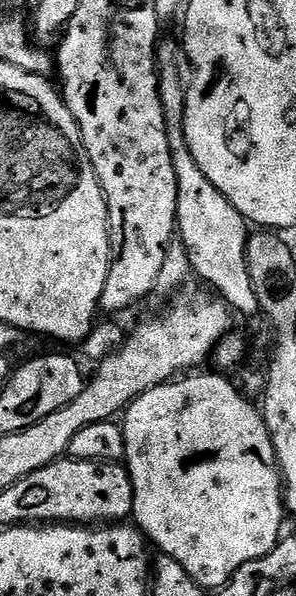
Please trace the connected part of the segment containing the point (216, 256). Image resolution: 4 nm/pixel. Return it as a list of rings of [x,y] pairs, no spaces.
[[[160,41],[157,47],[157,65],[161,108],[169,136],[169,152],[173,156],[173,172],[177,172],[176,229],[180,243],[187,253],[192,271],[196,271],[211,284],[232,311],[243,316],[257,316],[260,309],[246,256],[246,246],[251,235],[249,224],[241,216],[241,212],[237,212],[237,208],[229,204],[227,197],[217,188],[213,188],[209,176],[205,176],[205,172],[201,172],[201,167],[197,165],[197,160],[193,160],[193,152],[189,152],[189,144],[185,140],[188,83],[185,81],[185,74],[183,78],[184,63],[181,61],[181,46],[178,41]]]

